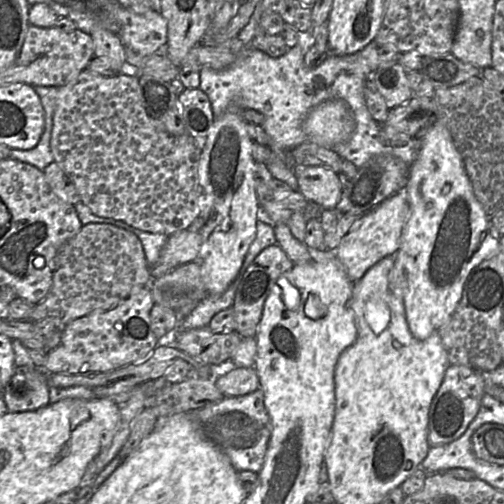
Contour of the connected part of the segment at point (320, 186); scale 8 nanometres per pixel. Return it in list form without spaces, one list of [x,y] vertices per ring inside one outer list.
[[[323,166],[294,167],[297,189],[309,201],[324,210],[335,209],[341,197],[338,174]]]

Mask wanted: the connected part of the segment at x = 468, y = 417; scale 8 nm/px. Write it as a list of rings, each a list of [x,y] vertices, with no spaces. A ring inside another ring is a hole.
[[[450,365],[429,410],[430,447],[445,445],[461,437],[478,414],[484,394],[485,378],[482,372],[463,365]]]

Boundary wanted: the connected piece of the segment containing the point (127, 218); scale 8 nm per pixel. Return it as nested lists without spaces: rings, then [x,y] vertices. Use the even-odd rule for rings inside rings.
[[[85,69],[74,80],[59,87],[53,116],[50,146],[54,162],[59,164],[73,181],[80,194],[81,202],[88,206],[97,216],[113,218],[123,221],[136,229],[167,236],[187,229],[199,216],[199,163],[202,152],[202,142],[197,141],[188,133],[180,136],[170,134],[160,123],[147,114],[143,106],[143,94],[139,85],[138,75],[134,74],[132,70],[126,70],[113,77],[104,77]]]

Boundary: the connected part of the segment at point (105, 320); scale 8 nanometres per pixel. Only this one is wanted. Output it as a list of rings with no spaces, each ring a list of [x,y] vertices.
[[[143,285],[135,288],[117,307],[94,311],[62,326],[60,343],[48,352],[43,369],[48,373],[89,375],[116,371],[146,360],[158,346],[158,339],[151,329],[154,304],[150,285]]]

